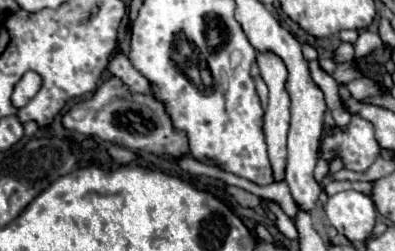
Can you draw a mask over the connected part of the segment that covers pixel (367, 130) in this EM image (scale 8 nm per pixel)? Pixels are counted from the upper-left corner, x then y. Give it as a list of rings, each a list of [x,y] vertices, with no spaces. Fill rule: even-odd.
[[[353,116],[345,132],[341,132],[339,128],[335,128],[333,132],[325,130],[323,158],[333,160],[335,154],[343,158],[345,168],[365,172],[379,156],[379,144],[373,136],[373,124],[363,120],[361,116]]]

